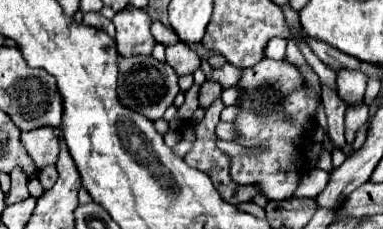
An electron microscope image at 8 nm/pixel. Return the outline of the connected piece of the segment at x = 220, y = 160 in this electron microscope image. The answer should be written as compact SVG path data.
M217 98L209 108L203 118L203 122L195 128L197 140L193 144L193 150L185 156L185 162L205 174L213 180L213 186L221 194L223 200L231 204L241 204L249 202L255 194L257 188L237 188L233 180L229 180L229 156L225 156L217 146L215 146L215 126L219 122L219 114L223 110L221 98Z

